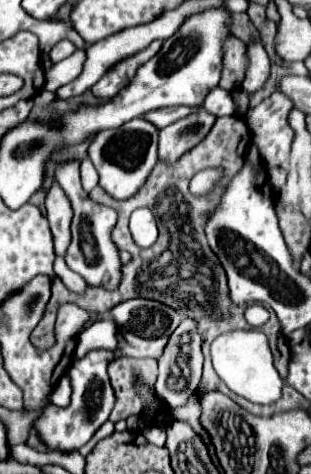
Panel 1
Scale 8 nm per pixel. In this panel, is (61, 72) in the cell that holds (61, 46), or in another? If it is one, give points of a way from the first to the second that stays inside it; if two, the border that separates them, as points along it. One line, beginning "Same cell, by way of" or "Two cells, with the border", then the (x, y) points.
Two cells, with the border (55, 64), (62, 61), (62, 59), (66, 59), (66, 57), (70, 57), (70, 55), (72, 55), (72, 53), (74, 53), (74, 51), (77, 50)

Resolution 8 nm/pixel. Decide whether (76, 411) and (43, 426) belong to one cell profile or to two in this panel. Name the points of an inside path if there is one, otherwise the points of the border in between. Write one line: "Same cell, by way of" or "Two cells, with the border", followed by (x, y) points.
Same cell, by way of (59, 419)

